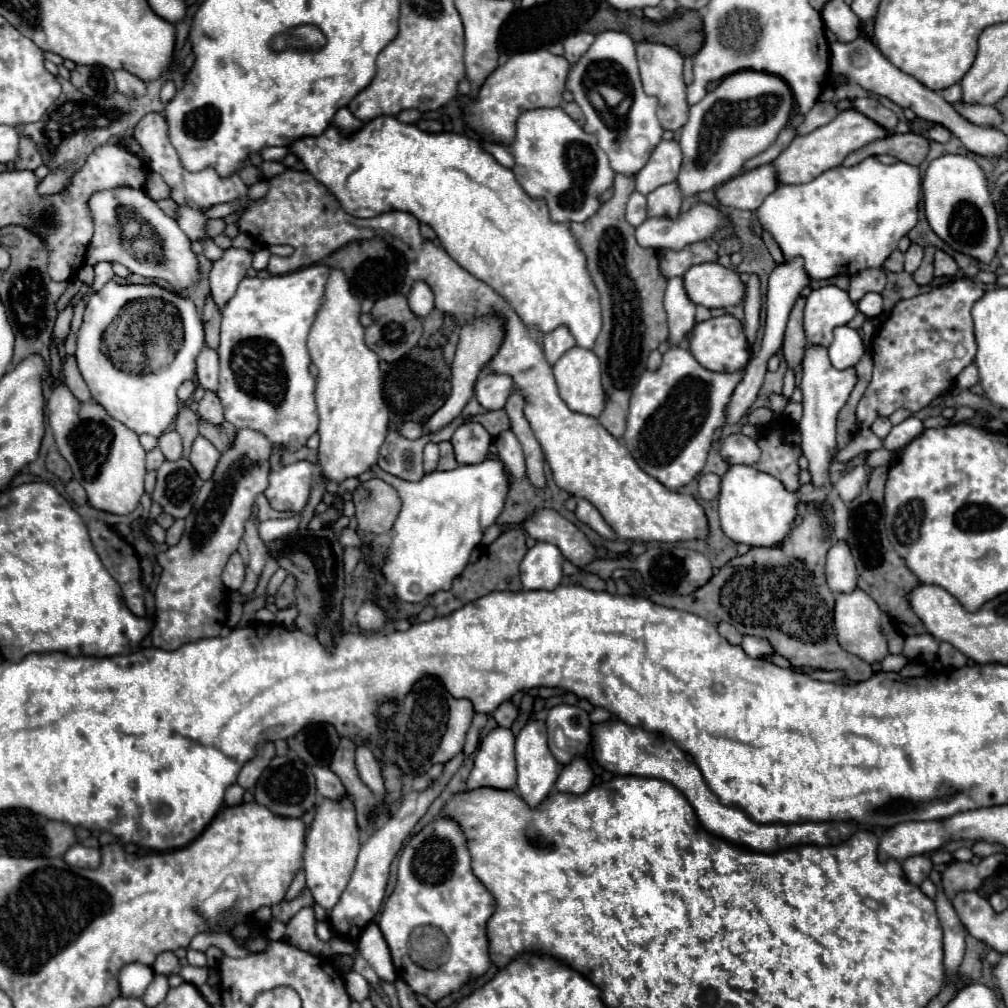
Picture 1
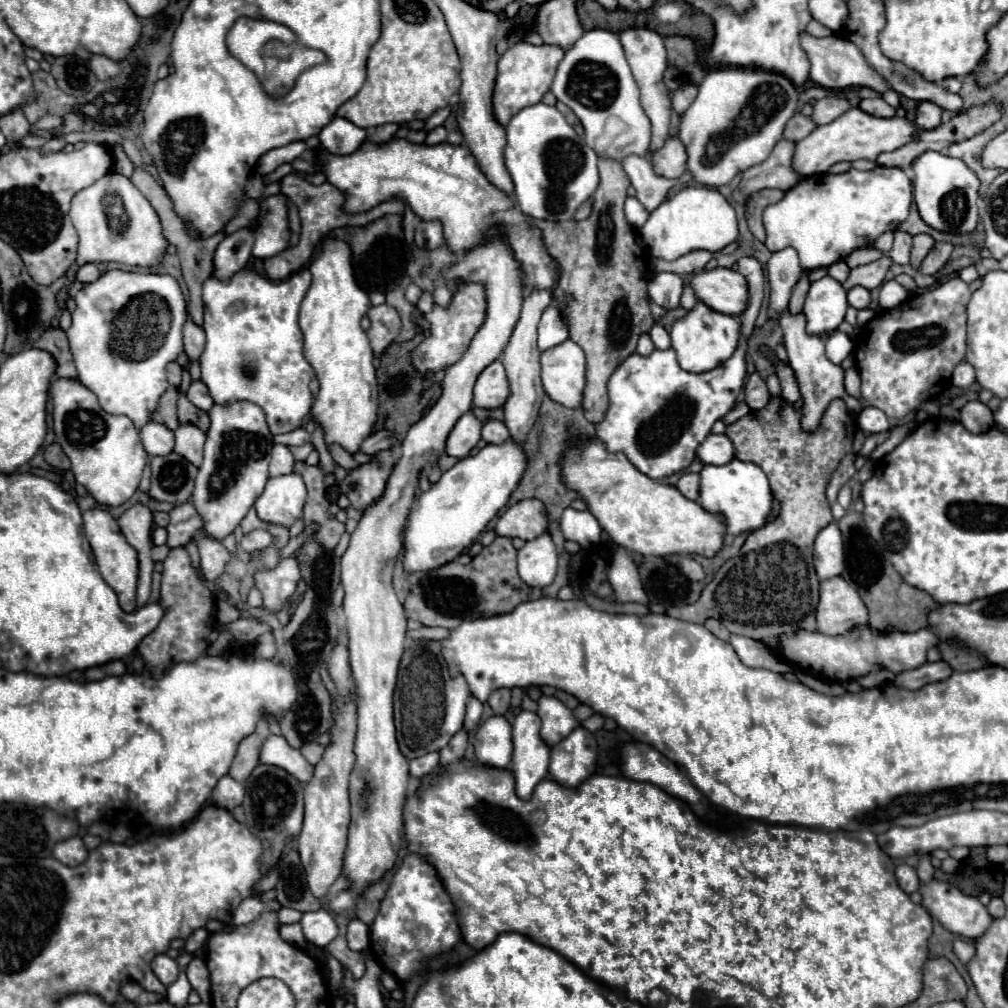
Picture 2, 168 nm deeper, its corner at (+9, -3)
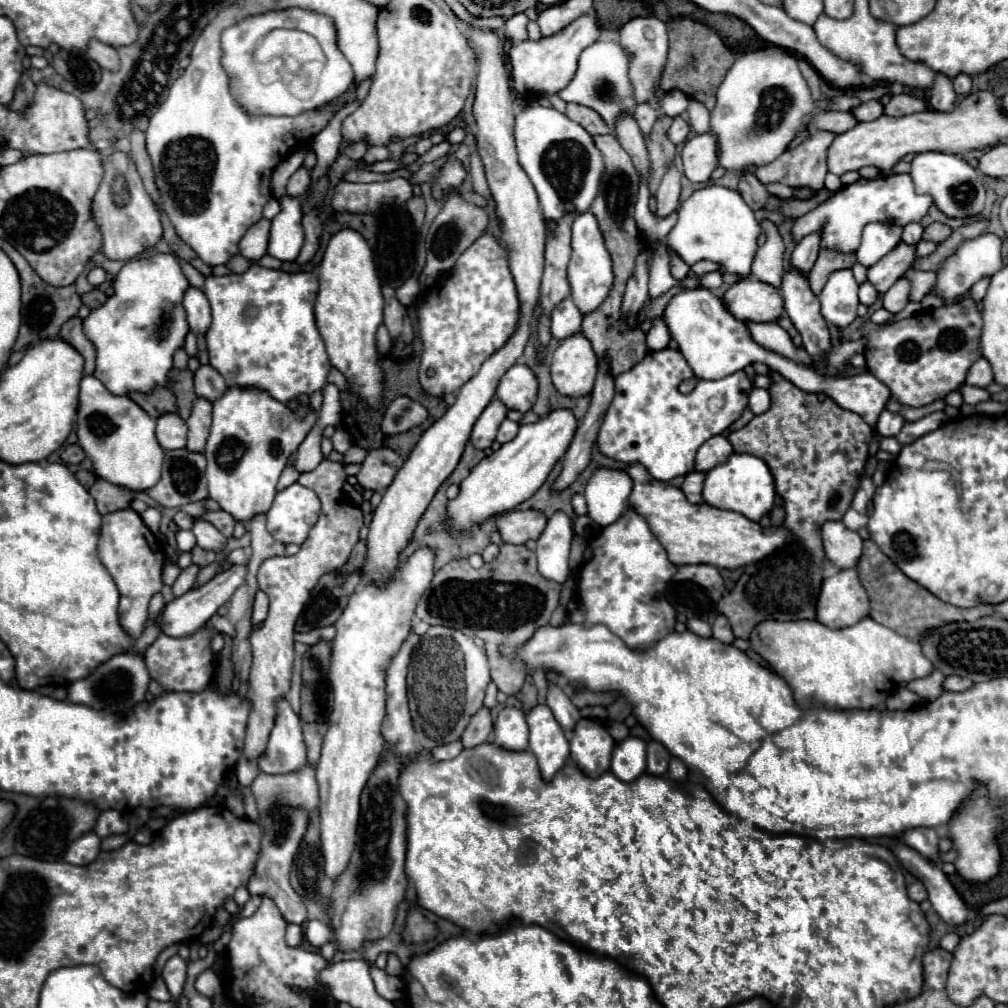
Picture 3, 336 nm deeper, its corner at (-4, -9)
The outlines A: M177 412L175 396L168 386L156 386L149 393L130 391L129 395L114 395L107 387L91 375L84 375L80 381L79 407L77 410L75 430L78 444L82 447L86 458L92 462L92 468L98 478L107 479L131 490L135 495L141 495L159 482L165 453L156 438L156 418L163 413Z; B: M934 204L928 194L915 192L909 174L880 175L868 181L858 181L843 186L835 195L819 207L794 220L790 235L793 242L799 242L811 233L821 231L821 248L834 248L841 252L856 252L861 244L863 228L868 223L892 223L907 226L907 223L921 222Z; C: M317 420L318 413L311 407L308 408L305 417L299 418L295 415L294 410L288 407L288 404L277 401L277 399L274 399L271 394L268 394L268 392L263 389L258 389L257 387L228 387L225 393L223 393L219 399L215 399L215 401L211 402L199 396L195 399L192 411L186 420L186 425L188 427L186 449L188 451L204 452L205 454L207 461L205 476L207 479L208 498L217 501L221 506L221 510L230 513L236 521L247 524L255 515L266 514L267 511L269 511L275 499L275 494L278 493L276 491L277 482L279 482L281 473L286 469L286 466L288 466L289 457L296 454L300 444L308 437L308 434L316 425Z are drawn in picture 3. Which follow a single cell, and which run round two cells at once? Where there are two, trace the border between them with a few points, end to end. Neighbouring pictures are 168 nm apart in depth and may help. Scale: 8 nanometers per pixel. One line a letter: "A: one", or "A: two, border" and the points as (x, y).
A: two, border (129, 394), (142, 407), (155, 418)
B: one
C: two, border (212, 402), (211, 419), (204, 451)

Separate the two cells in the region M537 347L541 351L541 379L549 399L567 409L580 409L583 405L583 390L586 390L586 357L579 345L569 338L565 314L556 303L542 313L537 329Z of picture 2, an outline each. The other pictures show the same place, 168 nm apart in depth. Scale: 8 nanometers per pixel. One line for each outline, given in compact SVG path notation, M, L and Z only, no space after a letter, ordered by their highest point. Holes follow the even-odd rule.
M554 303L542 313L537 329L537 347L541 352L544 352L560 345L568 338L569 330L565 314L560 312Z
M570 338L541 352L541 379L549 399L567 409L580 409L586 390L586 357Z

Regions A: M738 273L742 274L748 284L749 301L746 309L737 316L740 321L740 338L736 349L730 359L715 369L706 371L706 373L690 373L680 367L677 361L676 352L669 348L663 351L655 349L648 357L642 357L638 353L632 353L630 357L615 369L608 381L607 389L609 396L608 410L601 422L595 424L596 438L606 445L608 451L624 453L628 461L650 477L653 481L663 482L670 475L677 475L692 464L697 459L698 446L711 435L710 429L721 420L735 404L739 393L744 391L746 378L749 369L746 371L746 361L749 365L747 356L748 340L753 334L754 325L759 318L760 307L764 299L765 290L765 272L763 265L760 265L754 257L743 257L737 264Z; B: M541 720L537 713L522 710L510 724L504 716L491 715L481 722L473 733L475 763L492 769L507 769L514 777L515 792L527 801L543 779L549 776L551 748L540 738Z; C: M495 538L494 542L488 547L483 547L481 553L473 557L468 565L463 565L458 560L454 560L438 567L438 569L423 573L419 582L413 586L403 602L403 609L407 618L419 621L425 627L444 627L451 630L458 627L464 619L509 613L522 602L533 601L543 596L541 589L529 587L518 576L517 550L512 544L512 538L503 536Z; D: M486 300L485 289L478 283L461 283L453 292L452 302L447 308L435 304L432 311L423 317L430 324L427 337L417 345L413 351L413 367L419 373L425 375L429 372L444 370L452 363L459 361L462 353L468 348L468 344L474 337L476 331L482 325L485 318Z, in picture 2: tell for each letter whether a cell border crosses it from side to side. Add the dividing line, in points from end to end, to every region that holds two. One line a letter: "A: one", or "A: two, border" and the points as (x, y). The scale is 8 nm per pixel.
A: one
B: two, border (511, 724), (512, 752), (509, 767)
C: one
D: one

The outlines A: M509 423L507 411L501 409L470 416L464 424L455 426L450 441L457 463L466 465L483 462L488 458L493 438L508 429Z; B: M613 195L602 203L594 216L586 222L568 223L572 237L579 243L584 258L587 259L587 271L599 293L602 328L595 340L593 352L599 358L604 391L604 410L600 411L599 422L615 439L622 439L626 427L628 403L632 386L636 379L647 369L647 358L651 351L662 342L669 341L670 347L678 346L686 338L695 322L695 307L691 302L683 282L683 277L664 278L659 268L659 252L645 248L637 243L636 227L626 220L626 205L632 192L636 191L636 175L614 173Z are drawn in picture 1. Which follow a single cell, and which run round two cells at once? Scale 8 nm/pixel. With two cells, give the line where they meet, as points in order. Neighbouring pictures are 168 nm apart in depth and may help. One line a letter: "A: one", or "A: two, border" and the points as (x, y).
A: two, border (469, 420), (480, 423), (492, 438)
B: two, border (667, 279), (663, 294), (663, 309), (667, 318), (668, 339)

